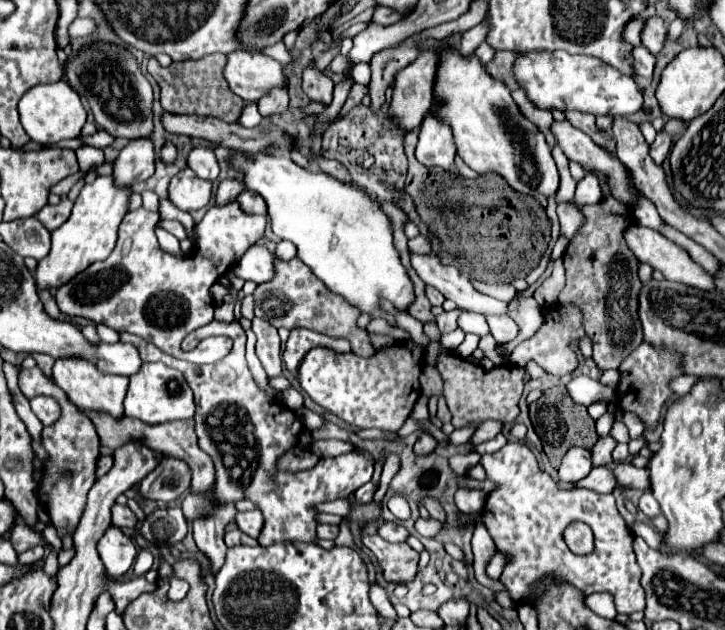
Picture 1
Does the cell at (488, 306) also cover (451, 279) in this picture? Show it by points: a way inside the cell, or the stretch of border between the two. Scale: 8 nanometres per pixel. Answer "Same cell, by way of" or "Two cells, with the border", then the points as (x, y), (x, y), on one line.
Same cell, by way of (468, 291)

